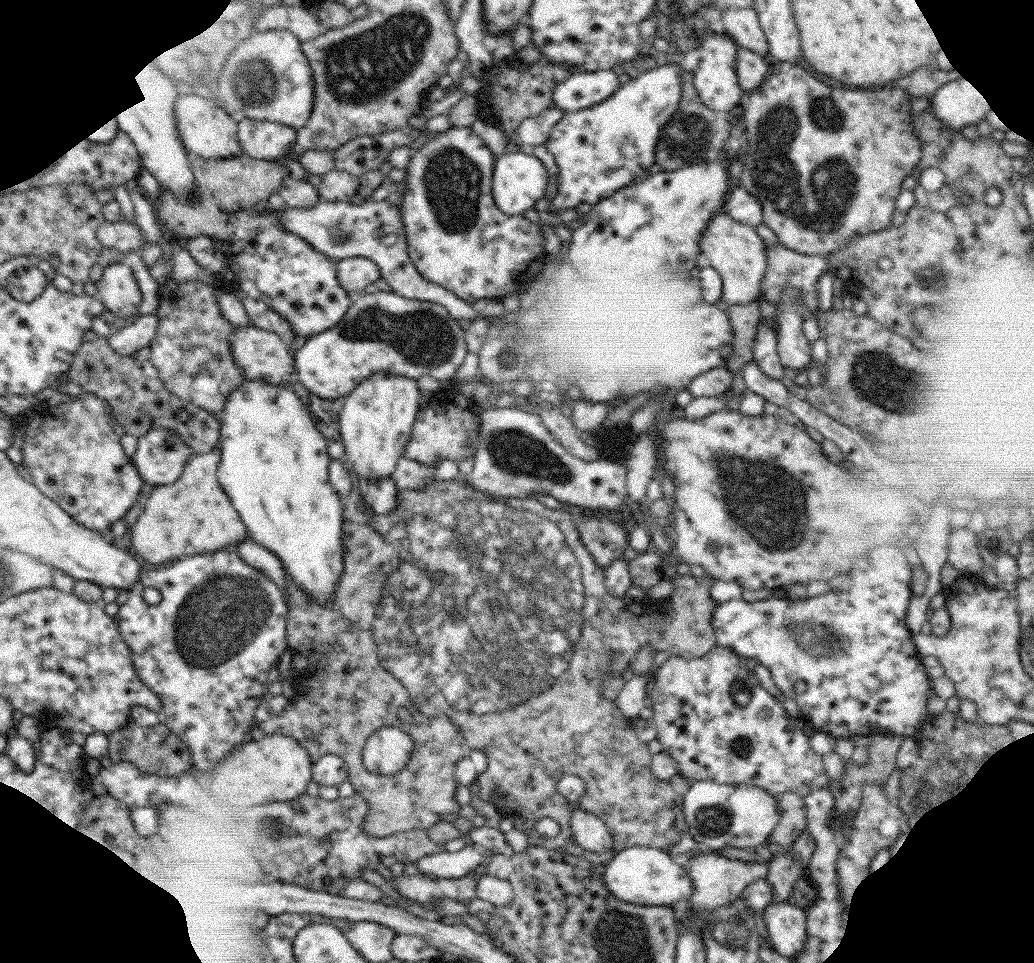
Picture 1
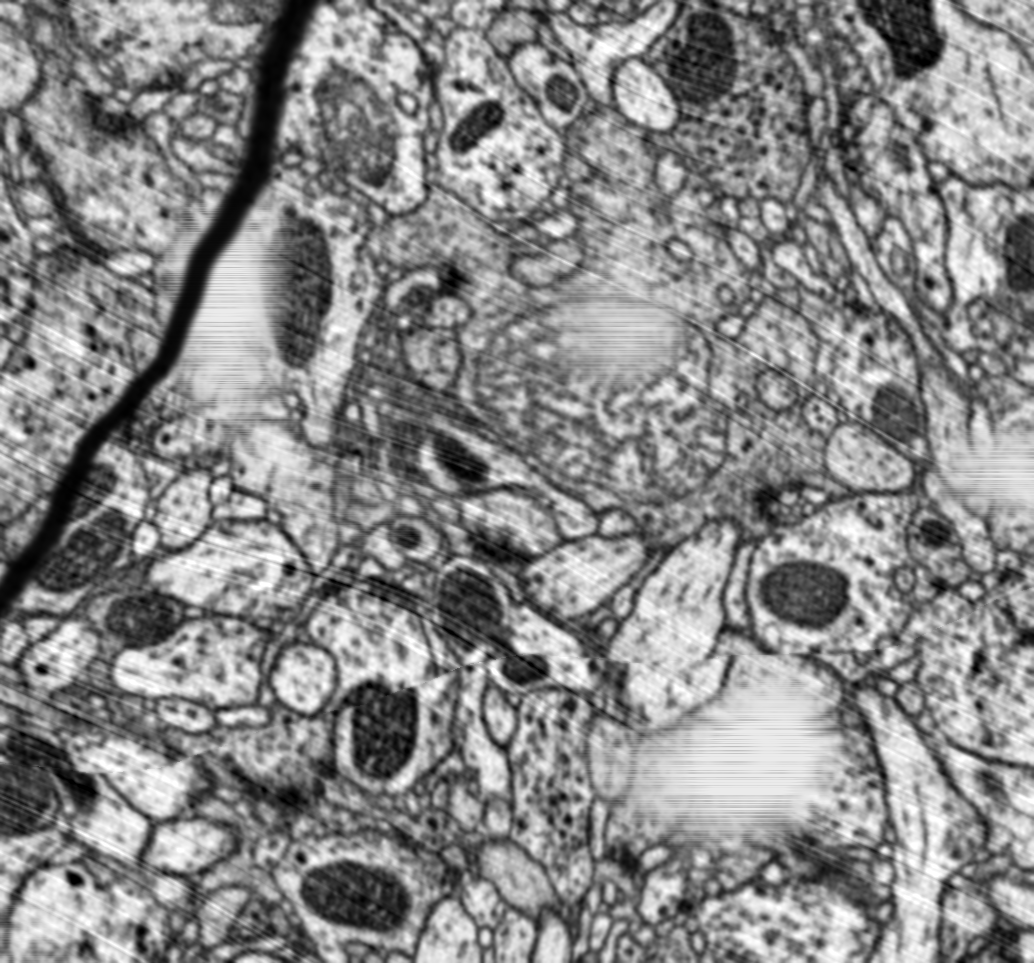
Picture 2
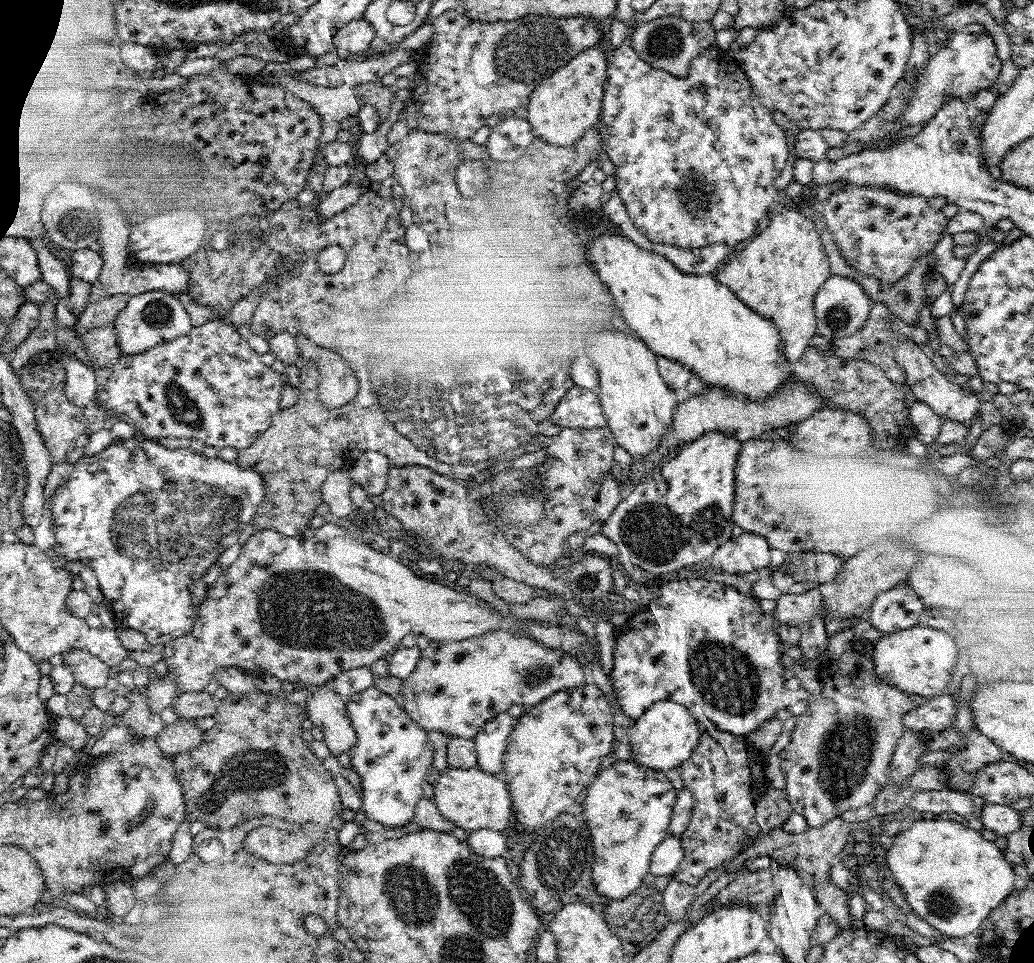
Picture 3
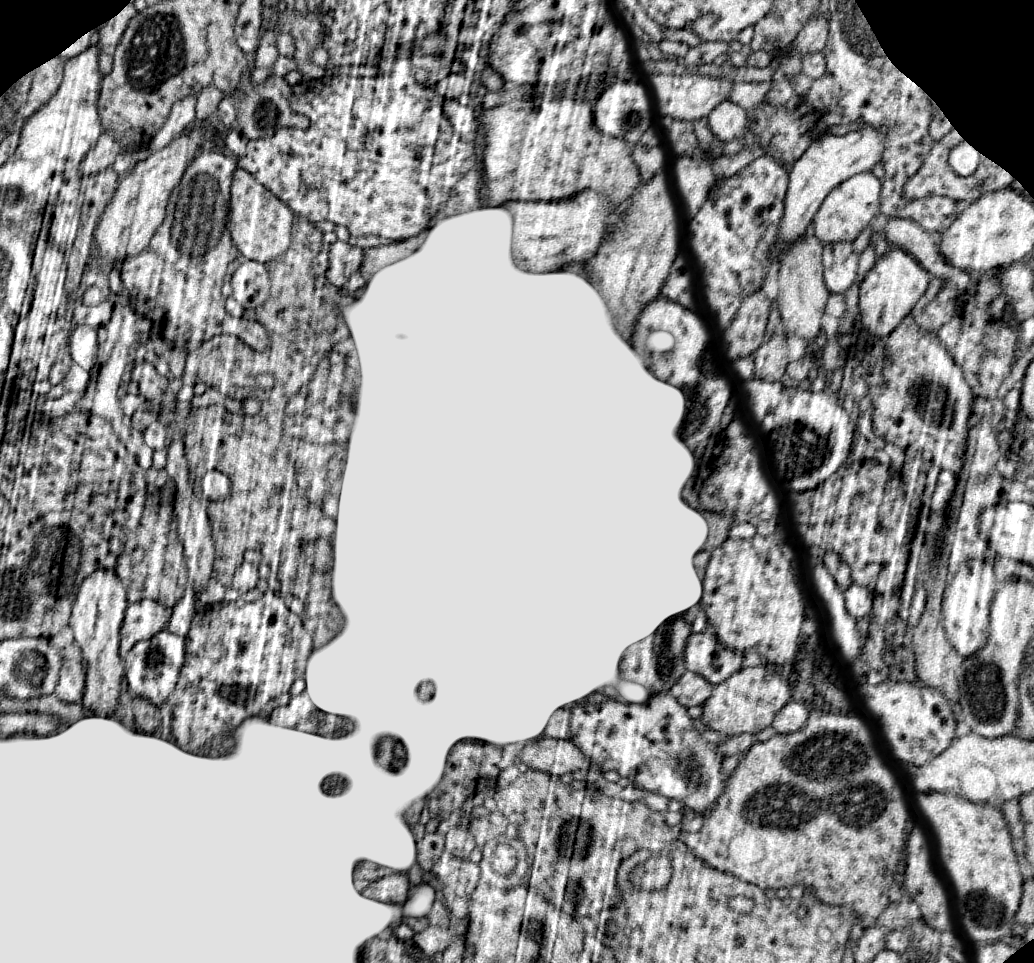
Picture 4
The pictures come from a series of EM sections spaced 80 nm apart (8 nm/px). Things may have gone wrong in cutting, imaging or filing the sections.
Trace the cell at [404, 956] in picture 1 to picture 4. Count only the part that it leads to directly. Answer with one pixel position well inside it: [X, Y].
[84, 346]

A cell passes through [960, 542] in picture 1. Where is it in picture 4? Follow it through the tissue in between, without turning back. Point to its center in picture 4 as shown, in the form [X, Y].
[394, 887]

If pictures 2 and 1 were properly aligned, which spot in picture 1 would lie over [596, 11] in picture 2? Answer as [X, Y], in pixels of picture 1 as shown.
[743, 908]

